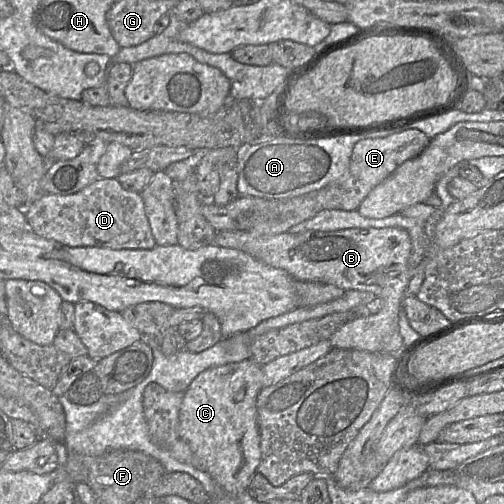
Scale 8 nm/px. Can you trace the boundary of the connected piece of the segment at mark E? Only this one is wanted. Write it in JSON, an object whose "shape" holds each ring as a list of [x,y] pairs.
{"shape":[[[408,129],[385,137],[361,139],[353,147],[349,170],[342,178],[307,194],[276,200],[274,208],[258,209],[257,216],[253,212],[246,212],[238,217],[236,230],[260,236],[276,235],[288,232],[292,226],[311,219],[323,210],[357,210],[362,200],[375,186],[403,162],[419,155],[428,146],[430,140],[418,129]]]}

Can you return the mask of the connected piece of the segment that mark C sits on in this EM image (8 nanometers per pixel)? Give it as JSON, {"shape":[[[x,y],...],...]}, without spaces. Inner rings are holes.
{"shape":[[[250,359],[209,368],[190,383],[184,392],[179,412],[179,432],[193,453],[201,459],[201,469],[228,494],[238,496],[247,491],[248,484],[261,461],[260,430],[257,397],[263,387],[263,365]]]}

